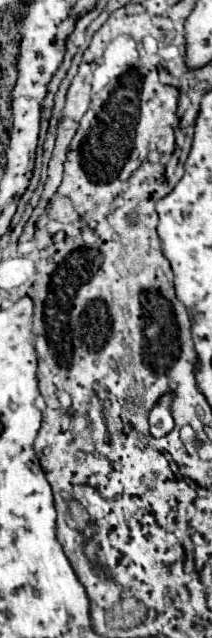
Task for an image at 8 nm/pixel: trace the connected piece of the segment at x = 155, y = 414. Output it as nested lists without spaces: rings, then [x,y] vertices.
[[[164,393],[156,401],[156,405],[150,411],[150,433],[154,437],[162,437],[170,433],[175,427],[175,422],[170,413],[170,403],[174,399],[174,393]]]

